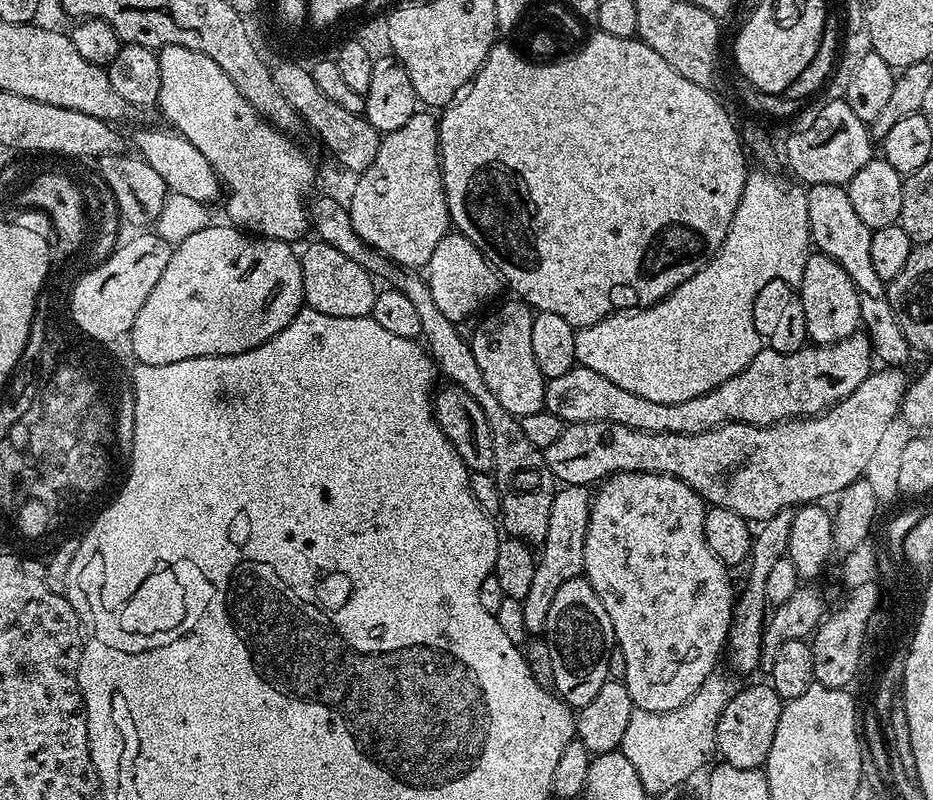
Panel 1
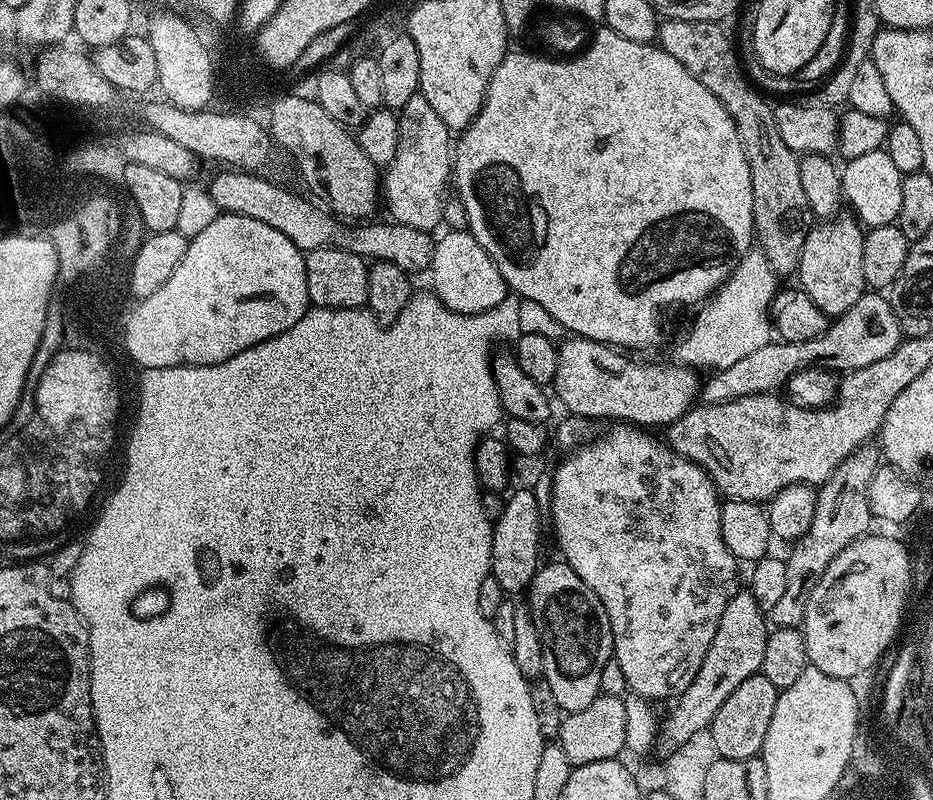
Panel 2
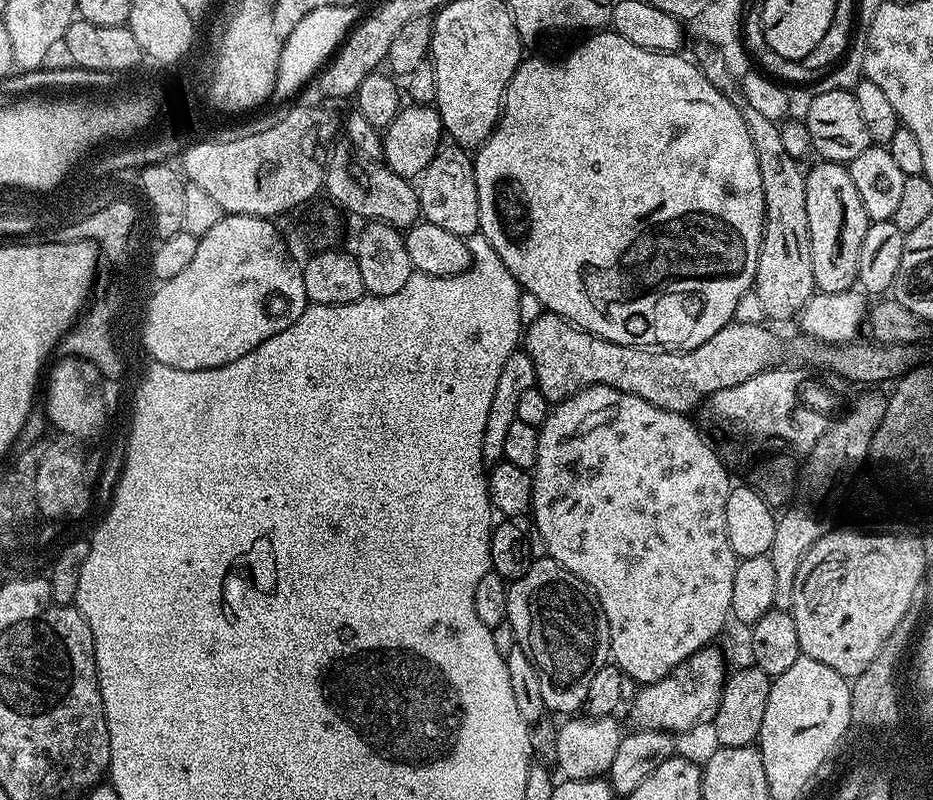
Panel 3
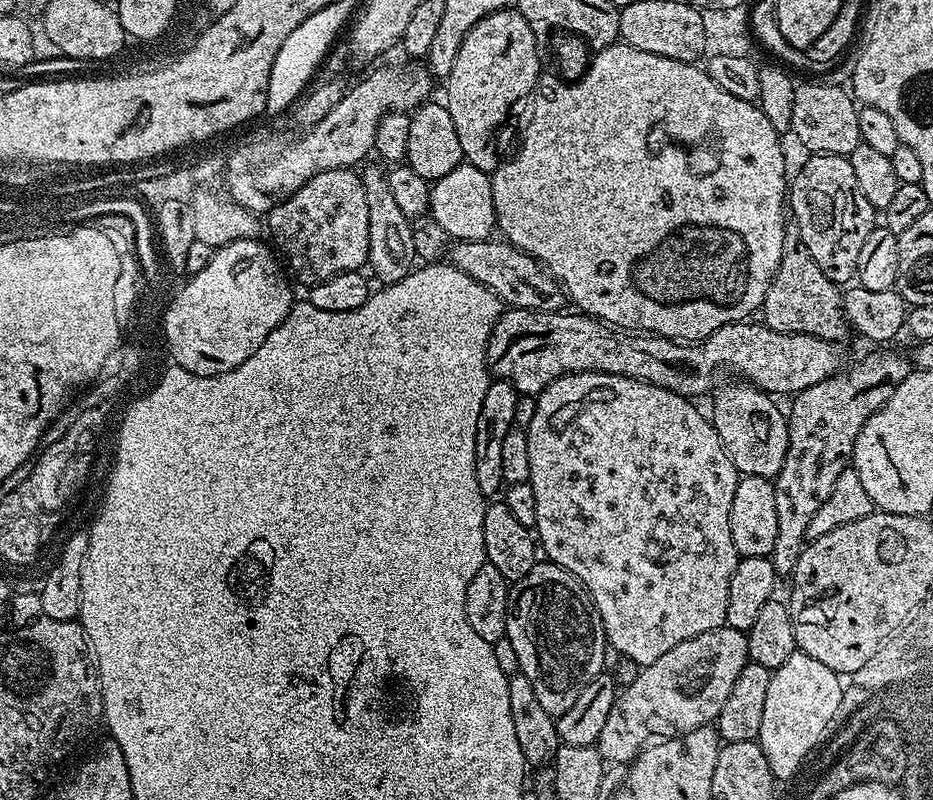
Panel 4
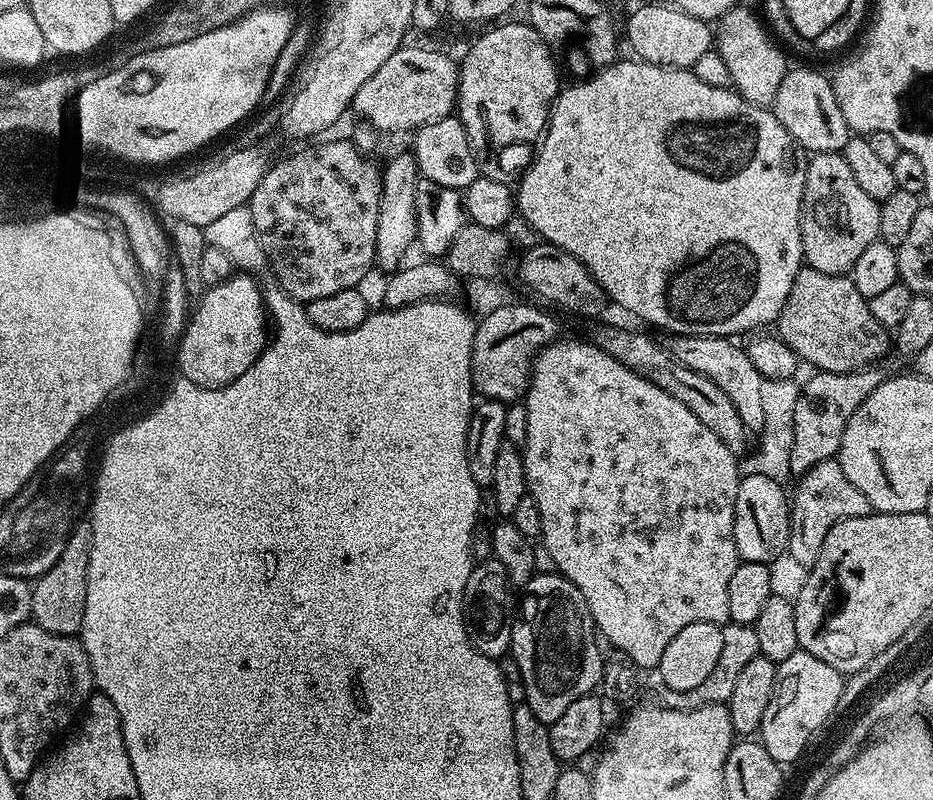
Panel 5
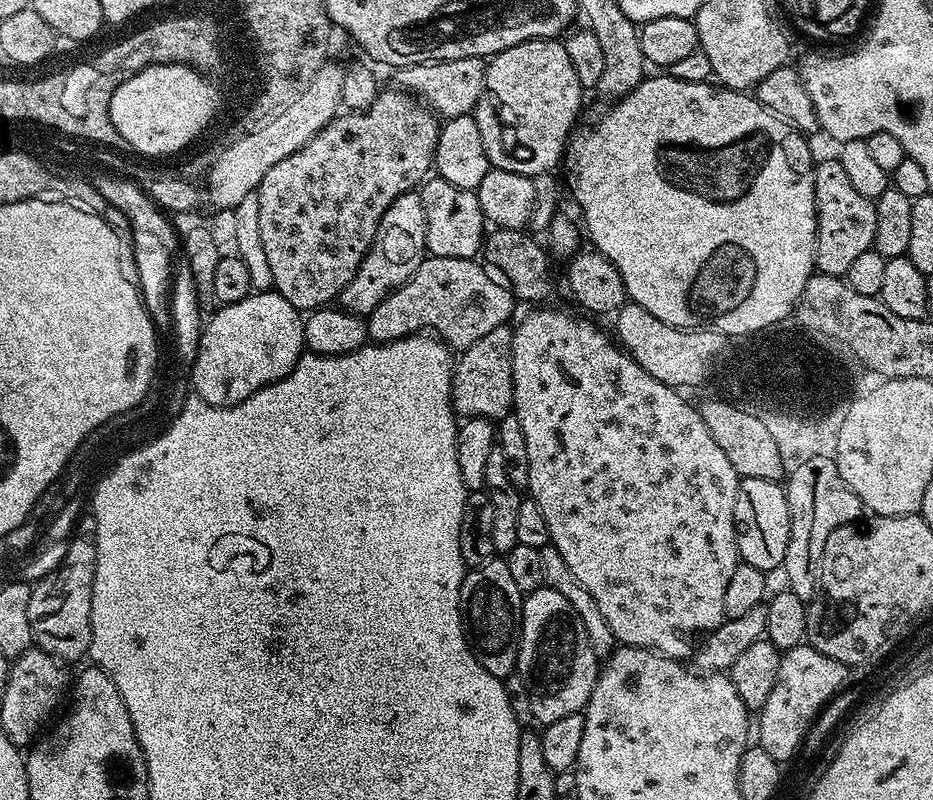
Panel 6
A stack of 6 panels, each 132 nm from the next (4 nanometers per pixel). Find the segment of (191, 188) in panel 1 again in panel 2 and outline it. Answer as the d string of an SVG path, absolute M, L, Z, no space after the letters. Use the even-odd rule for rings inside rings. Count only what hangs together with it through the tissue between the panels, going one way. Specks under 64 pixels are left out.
M239 170L220 171L224 172L218 173L212 181L207 181L206 187L221 213L236 212L240 216L258 218L258 222L266 222L266 226L274 226L274 230L286 234L286 238L290 238L290 242L294 242L294 246L298 246L305 254L313 252L315 248L341 248L372 262L385 260L409 274L424 274L429 271L434 245L432 232L414 230L410 226L391 222L360 222L353 226L351 223L341 222L307 195L299 196L280 184L271 184L264 174Z

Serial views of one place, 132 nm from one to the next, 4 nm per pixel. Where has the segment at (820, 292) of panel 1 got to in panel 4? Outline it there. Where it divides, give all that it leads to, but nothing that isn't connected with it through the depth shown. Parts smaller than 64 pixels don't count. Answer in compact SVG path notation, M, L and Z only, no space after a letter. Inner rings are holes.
M812 154L790 180L790 216L800 232L810 258L818 262L818 270L838 285L844 286L855 277L858 254L872 229L877 227L878 212L866 202L854 178L854 166L847 156Z

